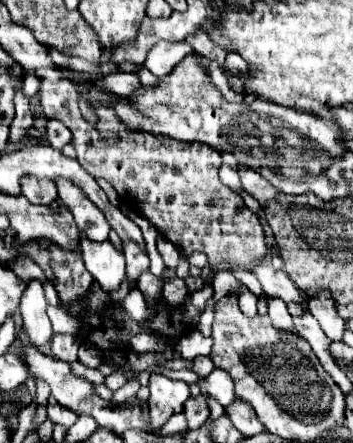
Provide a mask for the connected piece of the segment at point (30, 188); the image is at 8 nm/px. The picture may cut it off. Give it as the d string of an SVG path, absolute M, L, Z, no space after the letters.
M22 177L20 187L22 187L22 195L28 197L28 201L34 205L50 205L58 197L56 183L50 179Z

